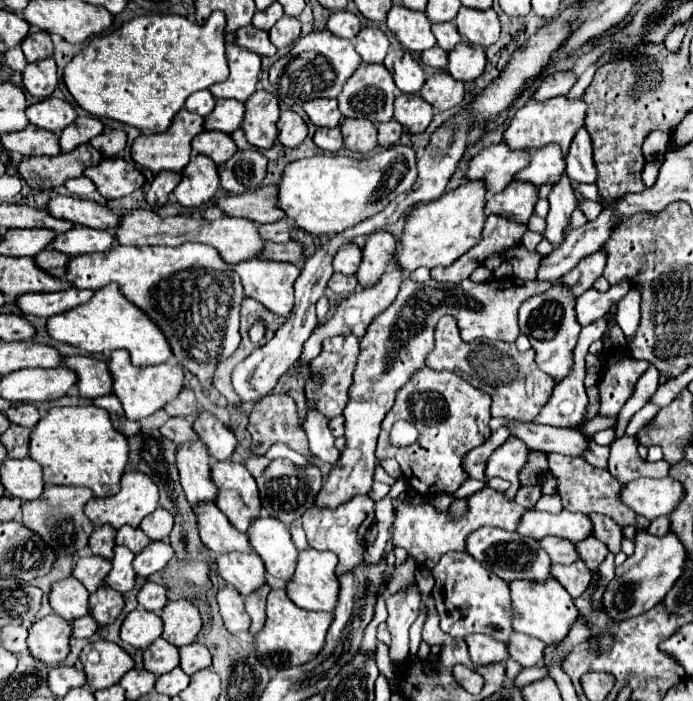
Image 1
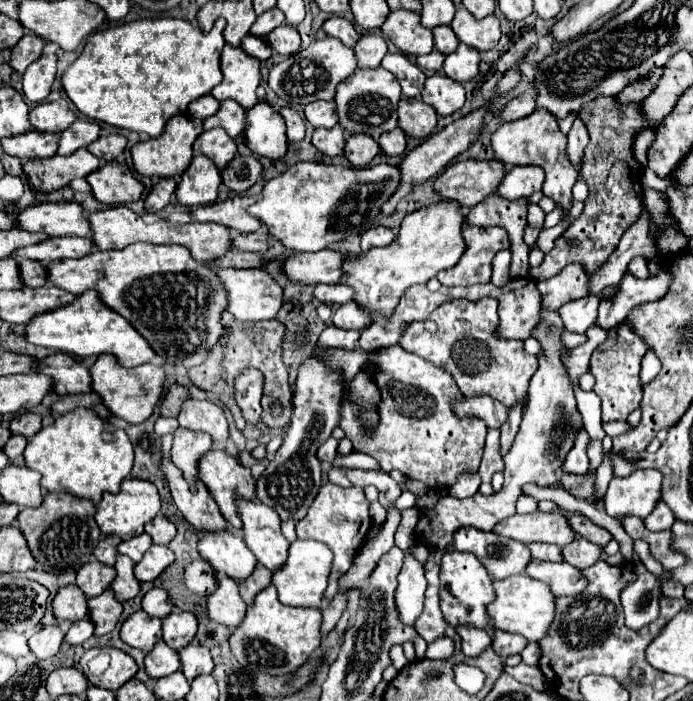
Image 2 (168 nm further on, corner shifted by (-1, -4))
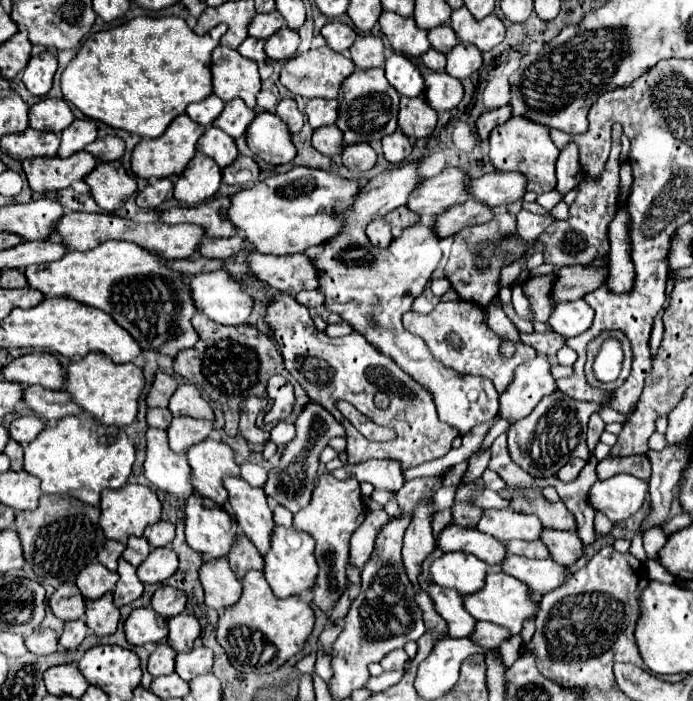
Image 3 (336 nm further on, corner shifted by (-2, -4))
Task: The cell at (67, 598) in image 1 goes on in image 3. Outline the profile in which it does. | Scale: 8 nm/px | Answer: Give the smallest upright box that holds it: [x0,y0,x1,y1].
[49,582,85,622]

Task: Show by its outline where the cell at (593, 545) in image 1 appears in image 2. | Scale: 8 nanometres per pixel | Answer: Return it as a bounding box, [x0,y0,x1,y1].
[562,538,602,570]

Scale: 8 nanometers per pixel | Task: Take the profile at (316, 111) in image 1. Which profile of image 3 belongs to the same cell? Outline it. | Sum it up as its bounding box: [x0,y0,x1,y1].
[305,98,337,128]

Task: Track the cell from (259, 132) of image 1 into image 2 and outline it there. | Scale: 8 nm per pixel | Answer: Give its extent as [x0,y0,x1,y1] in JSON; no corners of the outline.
[246,102,288,160]

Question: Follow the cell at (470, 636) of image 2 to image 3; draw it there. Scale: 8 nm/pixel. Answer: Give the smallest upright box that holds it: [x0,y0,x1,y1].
[419,576,477,638]

